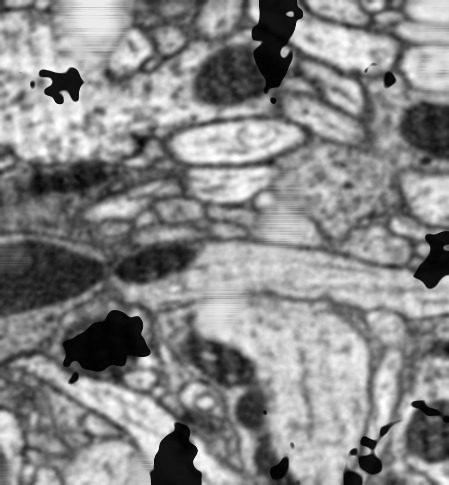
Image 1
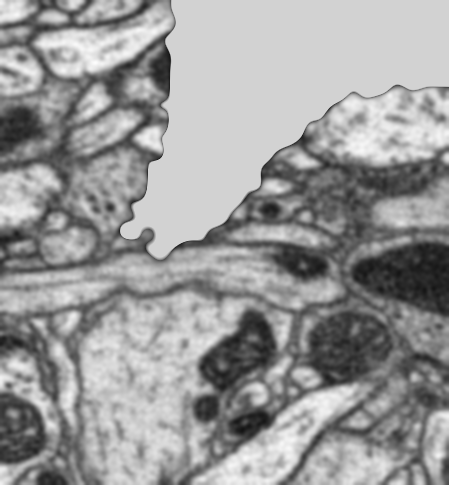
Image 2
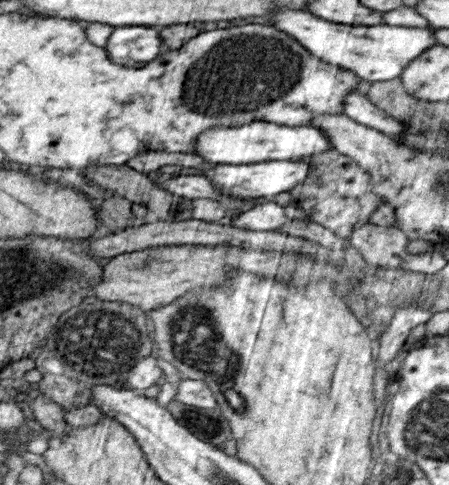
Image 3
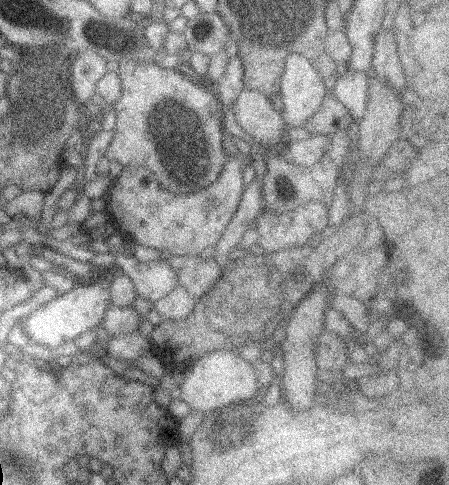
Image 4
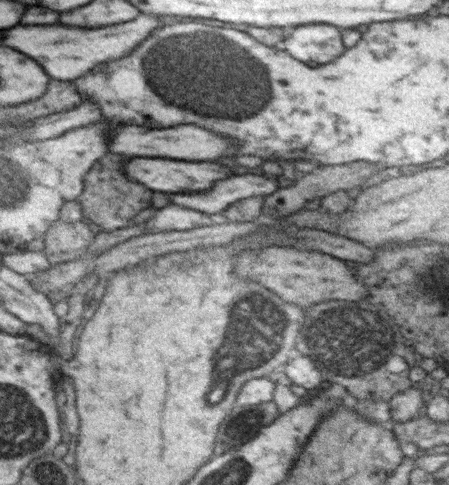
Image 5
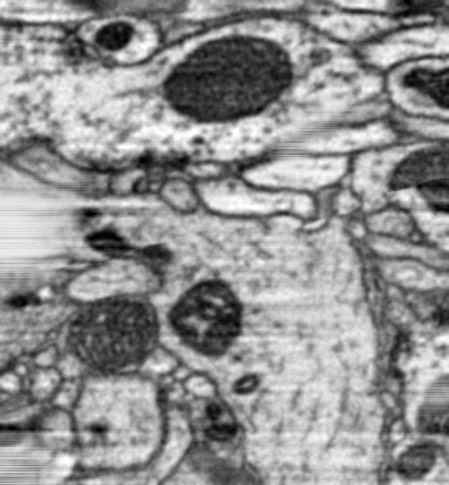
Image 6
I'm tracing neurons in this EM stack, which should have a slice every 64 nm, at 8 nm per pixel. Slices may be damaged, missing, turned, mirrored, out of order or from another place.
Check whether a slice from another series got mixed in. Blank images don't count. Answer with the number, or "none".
4

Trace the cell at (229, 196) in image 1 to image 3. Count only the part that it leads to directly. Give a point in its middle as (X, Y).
(271, 178)

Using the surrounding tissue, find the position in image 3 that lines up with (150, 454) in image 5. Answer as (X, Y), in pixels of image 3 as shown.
(298, 454)

